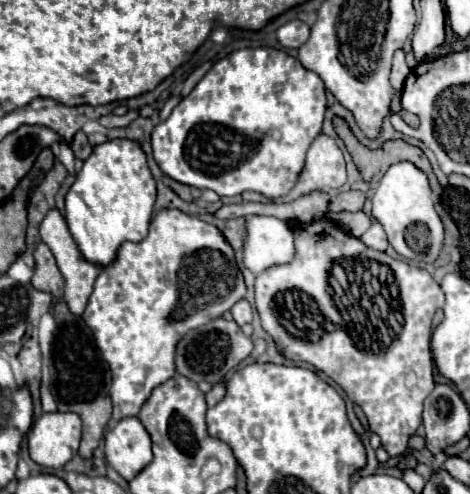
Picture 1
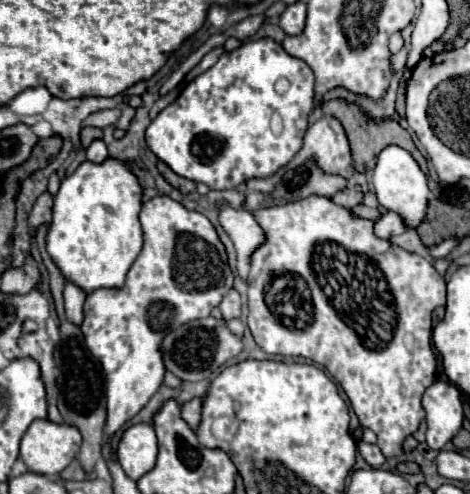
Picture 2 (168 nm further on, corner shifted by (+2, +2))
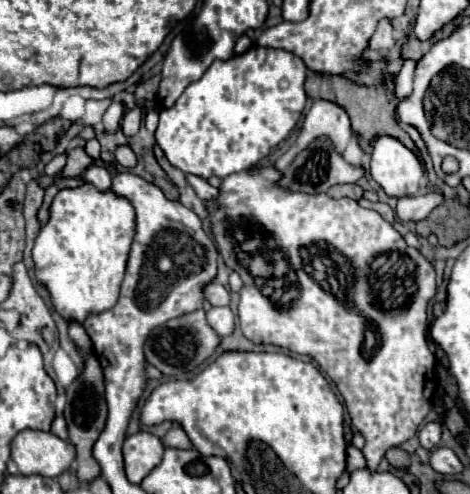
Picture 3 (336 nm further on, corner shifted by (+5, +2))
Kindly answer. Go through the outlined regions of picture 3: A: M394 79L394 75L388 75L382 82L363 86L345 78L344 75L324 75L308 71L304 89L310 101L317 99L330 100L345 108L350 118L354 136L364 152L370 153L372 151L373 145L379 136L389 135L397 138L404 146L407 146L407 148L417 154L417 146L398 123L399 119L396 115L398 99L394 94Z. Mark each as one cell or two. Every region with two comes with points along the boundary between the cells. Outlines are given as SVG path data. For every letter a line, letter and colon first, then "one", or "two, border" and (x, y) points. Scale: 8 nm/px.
A: one

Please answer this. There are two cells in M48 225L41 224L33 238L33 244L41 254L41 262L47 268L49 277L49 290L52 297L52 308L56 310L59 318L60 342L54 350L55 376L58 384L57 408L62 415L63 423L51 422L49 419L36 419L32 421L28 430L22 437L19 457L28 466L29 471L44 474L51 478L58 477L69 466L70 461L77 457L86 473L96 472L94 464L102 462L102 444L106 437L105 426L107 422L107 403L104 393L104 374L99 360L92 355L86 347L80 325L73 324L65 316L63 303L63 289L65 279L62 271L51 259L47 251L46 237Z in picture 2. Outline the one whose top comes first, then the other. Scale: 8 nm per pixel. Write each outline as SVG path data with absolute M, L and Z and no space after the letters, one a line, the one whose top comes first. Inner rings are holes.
M41 224L33 238L33 244L41 254L41 262L47 268L49 277L49 290L52 297L52 308L56 310L59 318L60 342L54 350L55 376L56 384L58 384L58 399L56 401L57 408L62 415L63 423L72 424L78 428L82 436L82 444L77 454L77 459L86 473L96 472L94 464L102 462L102 444L106 437L105 426L107 422L107 403L106 394L104 393L104 374L102 374L102 365L99 360L92 355L90 349L86 347L85 338L83 336L80 325L73 324L65 316L63 303L63 289L65 279L63 279L62 271L51 259L47 251L46 237L48 233L48 225Z
M36 419L32 421L22 437L19 457L22 457L29 471L56 478L69 466L70 461L77 457L81 444L80 431L72 424L51 422L49 419Z

